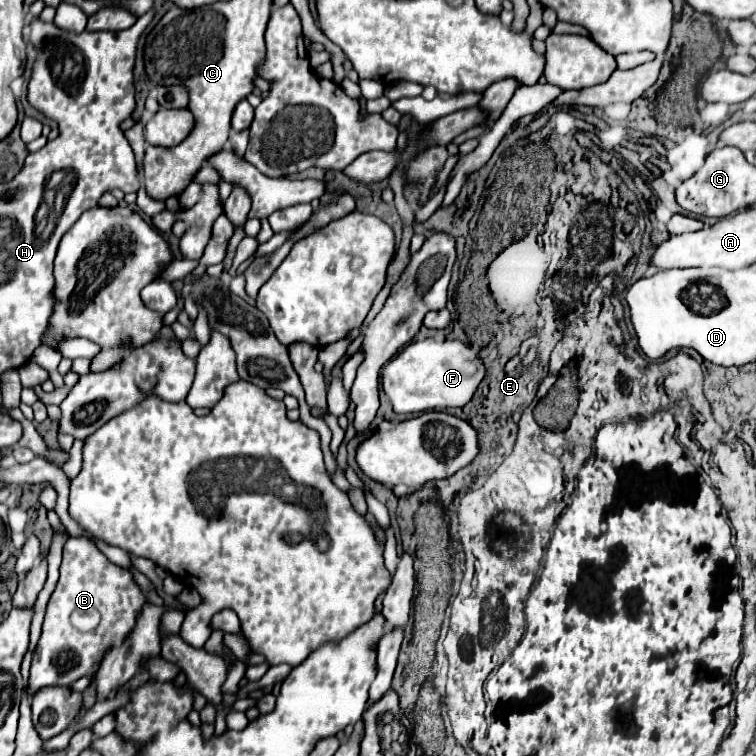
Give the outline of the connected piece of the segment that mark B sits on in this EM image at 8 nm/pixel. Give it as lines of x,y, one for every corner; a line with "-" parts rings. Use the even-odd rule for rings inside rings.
70,537
64,543
58,585
48,601
42,635
34,651
28,697
48,685
72,685
76,679
92,673
102,661
104,651
118,645
132,631
132,621
144,605
144,595
128,569
108,561
94,543
84,537

